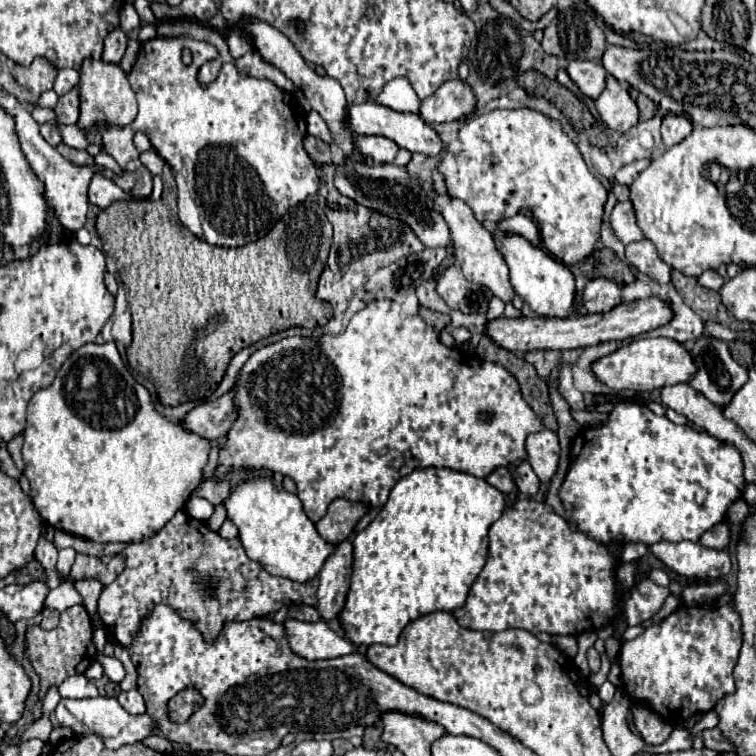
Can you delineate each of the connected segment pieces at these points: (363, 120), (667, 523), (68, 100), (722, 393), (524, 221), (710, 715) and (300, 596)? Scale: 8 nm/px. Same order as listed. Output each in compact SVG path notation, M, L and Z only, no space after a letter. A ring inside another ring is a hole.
M363 102L359 106L349 106L347 126L357 136L365 136L365 134L387 136L393 142L397 142L399 148L405 148L405 150L409 150L413 154L419 152L419 154L425 154L425 156L439 156L439 154L445 152L445 144L441 142L441 138L435 132L435 128L429 126L427 122L423 122L419 114L395 112L395 110L391 110L387 106L381 106L381 104L375 104L375 102Z
M619 402L611 410L609 420L605 424L595 426L595 428L585 428L579 436L575 436L573 446L571 446L571 464L569 464L569 470L565 474L563 484L559 488L559 498L561 498L569 518L577 524L577 530L585 532L589 538L601 542L603 546L607 546L607 544L611 544L615 540L617 542L643 542L643 544L651 546L651 544L657 544L657 542L663 542L663 540L665 542L679 542L679 540L697 542L703 532L707 532L715 524L723 522L729 504L733 504L735 500L739 500L743 496L743 488L745 488L743 460L741 460L739 450L733 444L725 444L725 442L717 440L715 436L711 436L705 430L693 430L689 424L677 426L671 420L667 420L665 416L653 414L645 404L639 404L639 402Z
M77 88L59 96L55 112L57 112L61 124L77 124L77 120L79 120L79 92L77 92Z
M703 332L703 336L699 336L693 346L691 346L691 356L695 360L697 372L693 374L693 378L689 380L689 386L693 386L697 392L701 392L705 398L709 398L713 404L717 404L719 408L727 406L733 398L733 394L749 380L747 370L743 366L739 366L727 348L727 342L709 336L707 332Z
M517 214L517 216L513 216L513 218L503 220L503 222L497 226L497 230L499 230L499 232L515 232L515 234L521 234L521 236L525 236L529 242L533 242L535 246L541 244L537 224L535 224L529 216L525 216L525 214Z
M711 710L711 712L707 712L699 722L695 722L695 724L691 726L691 734L701 732L701 730L705 730L705 728L715 728L715 726L717 726L717 714Z
M179 510L173 520L149 540L129 544L121 556L125 558L125 570L101 592L99 616L109 634L125 648L133 644L133 636L137 634L137 628L141 628L141 622L137 620L145 620L149 610L157 604L167 604L183 620L193 622L205 640L215 640L225 622L265 616L289 602L317 604L317 578L301 584L269 574L259 562L245 554L239 538L219 538L205 522L193 520L185 510ZM203 580L215 580L215 594L205 594Z

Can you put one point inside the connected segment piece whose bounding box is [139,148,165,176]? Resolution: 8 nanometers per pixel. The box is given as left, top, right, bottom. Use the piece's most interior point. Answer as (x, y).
(151, 159)

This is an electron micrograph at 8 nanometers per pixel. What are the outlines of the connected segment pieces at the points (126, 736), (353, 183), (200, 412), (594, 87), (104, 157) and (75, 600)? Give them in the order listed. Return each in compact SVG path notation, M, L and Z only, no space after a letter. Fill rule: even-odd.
M97 696L97 698L81 698L81 700L69 700L69 698L61 698L61 702L55 708L55 718L61 726L73 730L79 736L87 736L87 734L97 734L101 736L103 744L107 748L121 748L125 744L133 744L139 740L145 740L151 730L155 728L153 720L143 714L143 716L133 716L129 714L119 702L117 698L109 698L109 696Z
M345 158L345 164L337 166L335 186L341 194L353 198L355 202L359 202L367 208L373 208L381 214L397 216L397 218L405 220L425 246L429 246L429 248L443 246L443 248L447 248L447 252L453 252L449 228L447 228L443 216L433 208L433 200L425 194L421 184L405 168L397 168L397 166L373 168L373 164ZM449 246L451 246L451 250L449 250Z
M229 392L213 402L205 402L189 410L181 426L207 440L221 440L227 436L235 418L237 412L233 406L233 392Z
M571 60L569 66L567 66L567 74L579 86L579 90L585 96L593 98L593 100L605 88L607 72L605 72L605 68L599 62L591 62L591 60Z
M99 152L97 156L93 156L93 162L95 166L101 166L101 168L107 168L107 170L113 170L115 174L123 174L121 166L107 154L107 152Z
M63 580L63 582L59 584L59 588L55 588L55 590L51 590L51 592L47 594L43 606L45 606L45 608L55 608L55 610L63 612L65 608L69 608L69 606L73 606L73 604L81 604L81 602L83 602L83 600L81 600L81 596L77 594L75 586L73 586L71 582Z

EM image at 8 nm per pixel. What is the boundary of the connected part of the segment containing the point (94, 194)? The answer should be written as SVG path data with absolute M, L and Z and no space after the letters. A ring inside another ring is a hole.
M97 174L89 186L89 203L105 209L117 200L135 200L135 196L123 192L113 180Z

